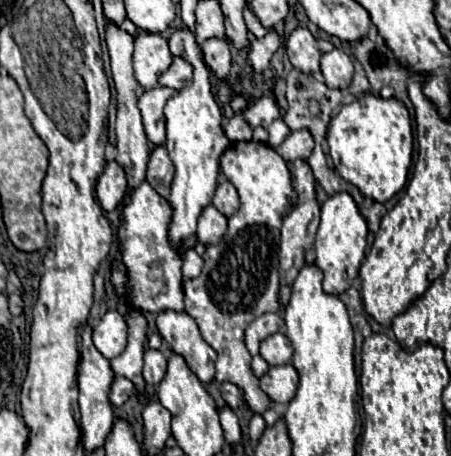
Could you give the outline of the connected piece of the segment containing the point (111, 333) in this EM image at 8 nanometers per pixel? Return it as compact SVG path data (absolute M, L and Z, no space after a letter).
M110 310L102 316L92 334L94 346L104 358L120 356L126 348L126 320L118 310Z

